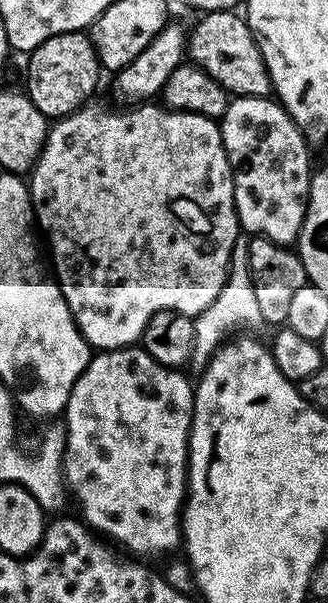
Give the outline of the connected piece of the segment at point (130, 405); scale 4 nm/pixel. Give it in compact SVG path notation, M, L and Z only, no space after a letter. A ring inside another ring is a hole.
M138 345L133 346L122 346L119 350L100 350L98 353L92 357L91 363L85 368L85 372L81 372L81 376L77 376L77 380L73 384L73 392L69 392L69 400L67 401L67 409L65 411L65 429L67 432L67 447L63 453L63 480L66 489L75 497L75 502L79 505L78 513L81 515L82 521L86 523L88 527L94 533L102 536L104 539L110 540L116 547L128 550L128 555L138 556L143 560L151 560L147 558L155 558L158 554L167 554L170 550L179 550L181 546L181 519L183 516L183 504L187 496L187 445L189 444L189 436L191 435L191 413L195 407L195 391L193 389L192 383L189 381L187 383L187 378L178 369L172 368L170 366L163 366L157 360L153 360L153 356L149 356L147 351L140 348Z

